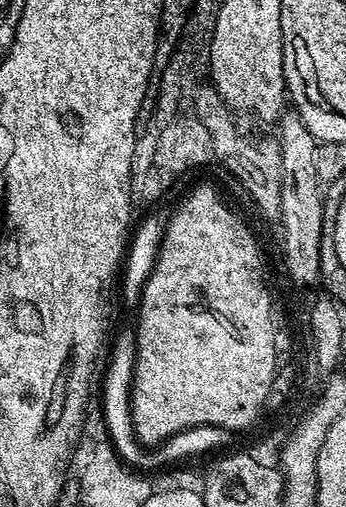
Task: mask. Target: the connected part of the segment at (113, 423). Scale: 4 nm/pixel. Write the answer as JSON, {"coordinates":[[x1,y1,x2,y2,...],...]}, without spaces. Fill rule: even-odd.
{"coordinates":[[135,328,121,329,115,336,113,342,110,341,108,347,107,369,104,372,103,387,101,389,101,399,103,401,103,418,109,432,110,443,115,447,118,457,130,467,155,468,169,462,191,458,199,454,205,454,211,450,217,450,231,445,236,433,230,428,218,428,212,424,201,427,187,428,185,431,173,435,161,445,147,449,135,438,135,427,132,425,130,409,130,395,132,378,135,374,136,358,136,334]]}

